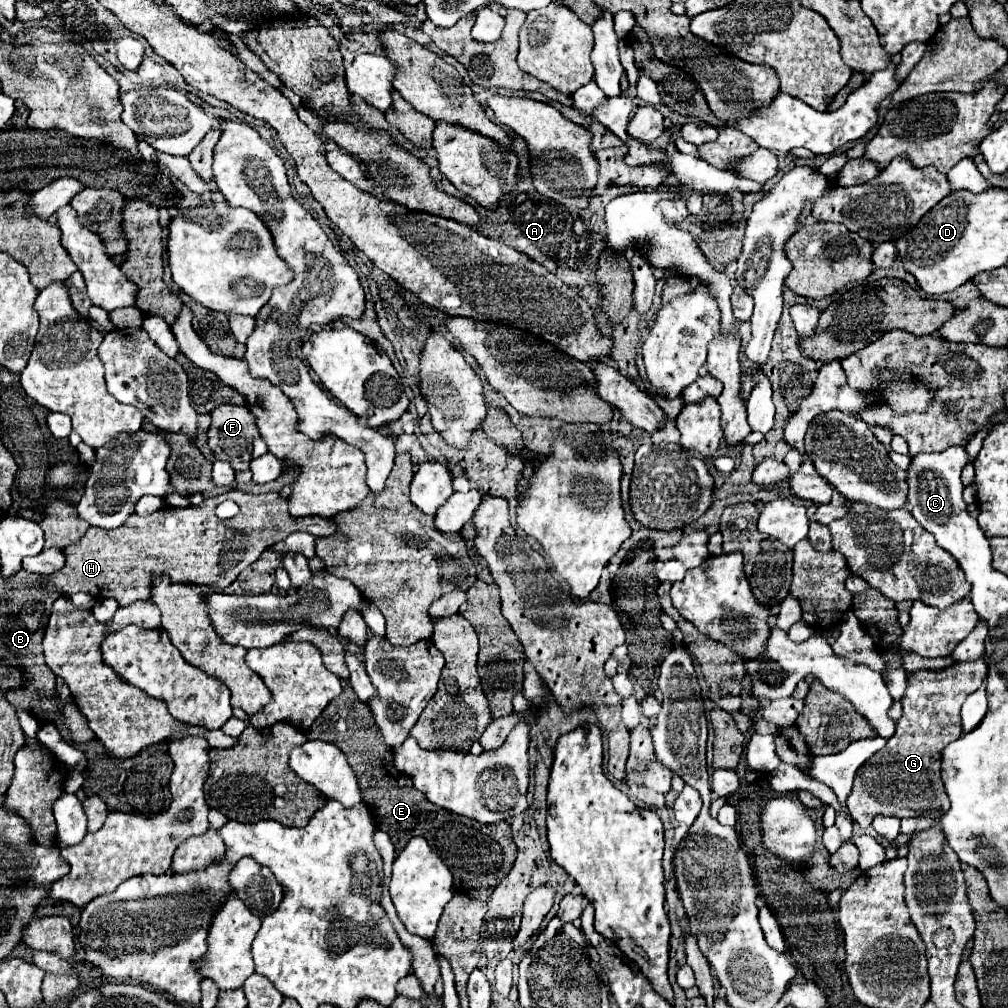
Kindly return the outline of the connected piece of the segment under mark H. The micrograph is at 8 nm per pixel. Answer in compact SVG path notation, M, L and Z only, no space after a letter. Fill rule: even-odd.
M229 491L211 499L205 499L199 505L191 507L161 507L159 511L139 517L133 513L125 525L117 529L101 529L101 527L89 527L87 533L81 537L81 541L65 547L65 565L57 573L51 573L49 577L39 577L39 585L45 593L59 593L61 597L71 597L77 591L83 591L91 595L93 599L115 599L121 607L131 605L137 599L151 601L151 583L153 577L167 575L171 581L185 581L185 585L199 585L209 587L213 591L223 591L229 587L235 577L249 567L253 561L259 559L259 555L275 545L277 541L285 539L291 533L305 531L313 533L315 537L325 537L329 533L335 533L335 527L329 519L321 517L291 517L287 509L287 499L279 493L267 493L267 495L247 495L243 491ZM227 499L233 499L239 505L239 513L231 519L219 519L215 515L215 507Z

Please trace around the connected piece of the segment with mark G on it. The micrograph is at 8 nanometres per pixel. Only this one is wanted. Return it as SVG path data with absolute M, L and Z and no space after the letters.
M983 659L953 663L943 671L917 671L907 675L907 689L901 699L903 717L897 723L897 731L873 759L861 765L853 791L847 797L851 817L861 829L867 829L875 815L939 819L949 811L949 797L939 773L941 751L963 735L959 709L967 695L979 689L985 677L987 665Z

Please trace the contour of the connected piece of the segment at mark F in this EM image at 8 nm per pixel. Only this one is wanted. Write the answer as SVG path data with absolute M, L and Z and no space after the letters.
M235 405L215 407L207 437L217 459L227 461L235 471L249 469L253 439L259 437L249 409Z

